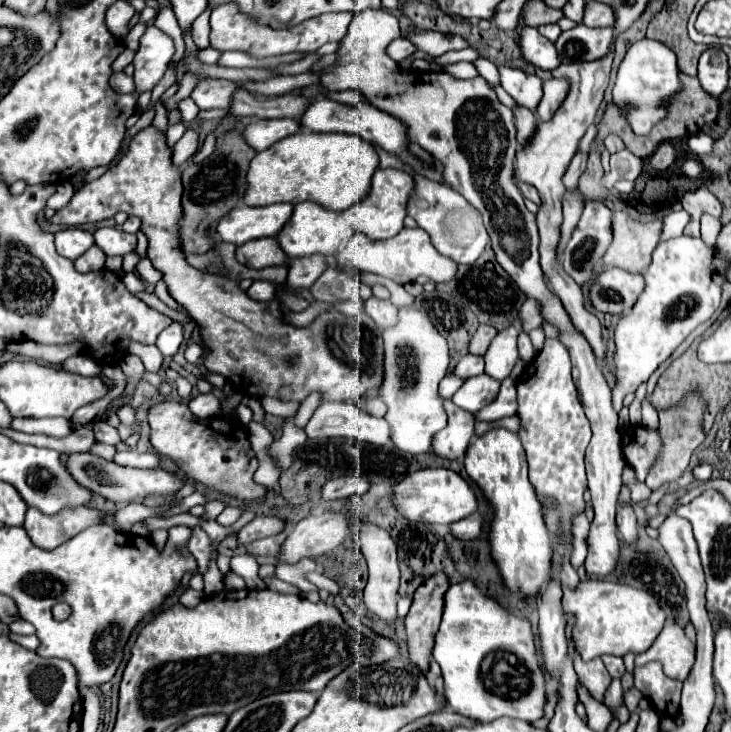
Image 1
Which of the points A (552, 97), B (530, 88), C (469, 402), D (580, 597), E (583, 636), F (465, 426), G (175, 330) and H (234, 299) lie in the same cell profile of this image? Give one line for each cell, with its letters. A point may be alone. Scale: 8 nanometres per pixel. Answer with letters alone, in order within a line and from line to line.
A
B
C
D E
F
G
H

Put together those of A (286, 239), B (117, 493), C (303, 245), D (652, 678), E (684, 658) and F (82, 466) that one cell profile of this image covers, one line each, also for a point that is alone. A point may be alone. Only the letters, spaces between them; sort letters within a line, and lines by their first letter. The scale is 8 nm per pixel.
A C
B F
D
E

